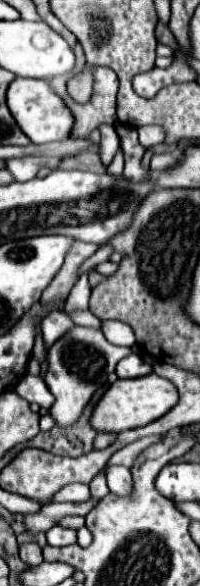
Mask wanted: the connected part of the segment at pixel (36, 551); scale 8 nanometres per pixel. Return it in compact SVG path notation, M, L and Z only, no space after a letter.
M25 542L19 546L21 550L21 560L27 564L27 566L37 566L43 562L43 554L41 554L41 548L35 544L35 542Z

